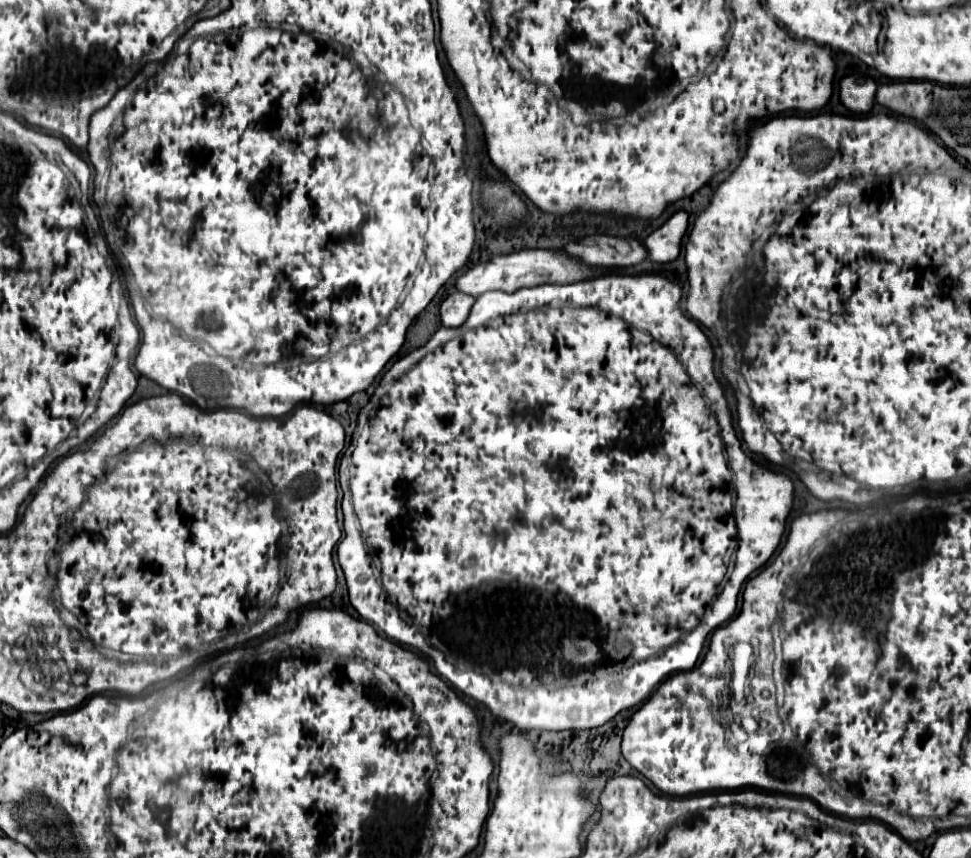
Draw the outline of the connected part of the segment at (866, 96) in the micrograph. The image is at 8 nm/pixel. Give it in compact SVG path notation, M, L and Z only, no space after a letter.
M845 77L839 83L841 87L841 101L853 113L869 113L875 105L875 91L877 83L867 77L867 81L859 81L857 77Z

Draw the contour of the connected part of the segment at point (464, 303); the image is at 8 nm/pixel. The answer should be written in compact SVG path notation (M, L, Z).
M451 293L443 303L441 303L441 323L445 327L461 327L465 319L469 317L469 311L475 303L475 297L467 293Z

